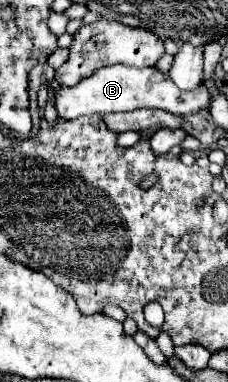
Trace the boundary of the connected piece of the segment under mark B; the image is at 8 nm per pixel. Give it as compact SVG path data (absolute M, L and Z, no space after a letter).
M109 65L95 75L79 81L75 87L61 85L59 89L53 89L53 105L57 109L59 119L73 121L81 115L105 115L105 113L119 113L119 111L135 111L135 109L161 109L175 115L189 115L195 111L207 111L209 95L207 87L199 87L199 91L179 91L175 87L173 79L159 69L147 67L147 69L135 69L129 65Z

